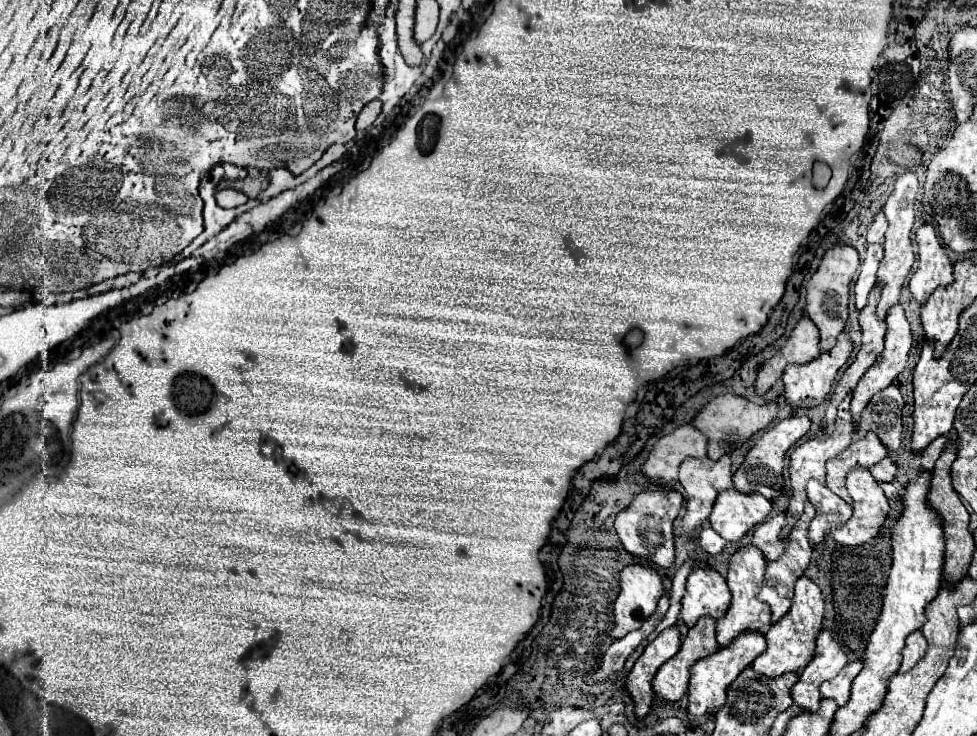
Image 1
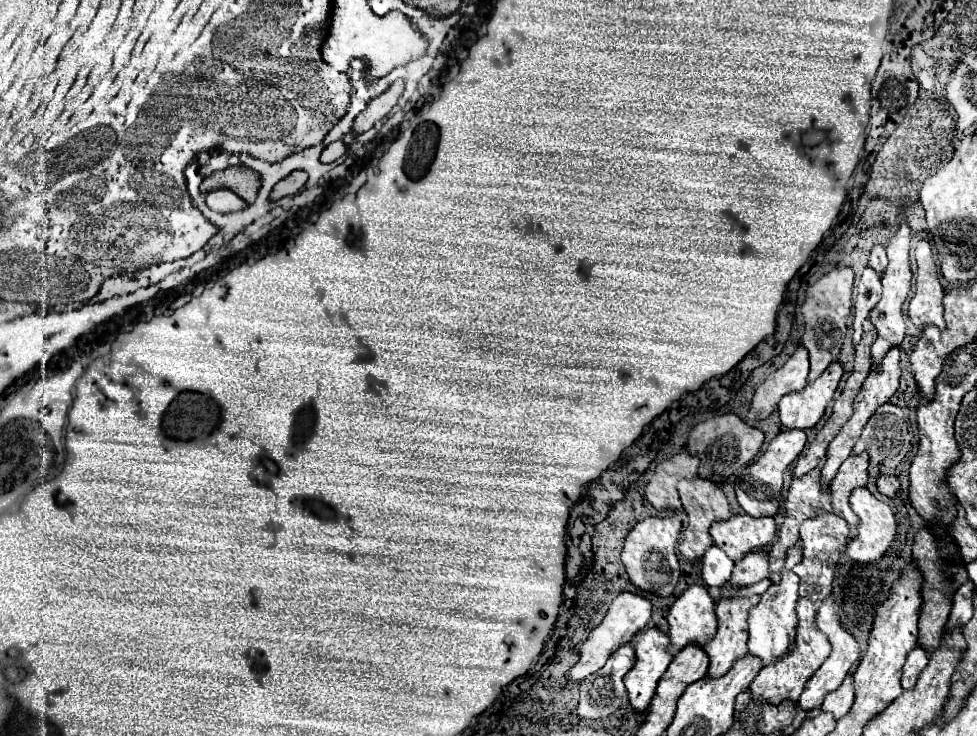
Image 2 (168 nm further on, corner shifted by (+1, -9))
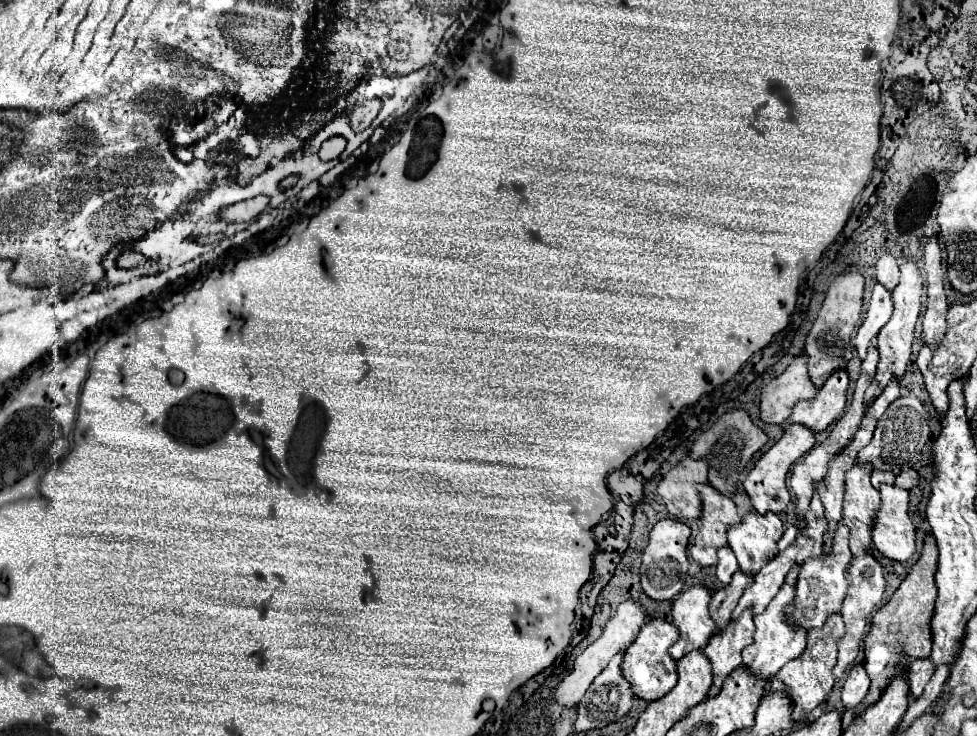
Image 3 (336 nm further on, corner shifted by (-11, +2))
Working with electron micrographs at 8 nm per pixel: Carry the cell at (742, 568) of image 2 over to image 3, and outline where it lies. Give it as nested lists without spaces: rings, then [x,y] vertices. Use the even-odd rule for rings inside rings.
[[[738,571],[732,577],[732,583],[724,589],[720,589],[712,601],[710,601],[710,613],[712,613],[712,621],[716,621],[716,633],[722,633],[724,627],[730,623],[732,611],[738,605],[738,599],[742,597],[744,589],[752,583],[752,575],[746,575],[742,571]]]

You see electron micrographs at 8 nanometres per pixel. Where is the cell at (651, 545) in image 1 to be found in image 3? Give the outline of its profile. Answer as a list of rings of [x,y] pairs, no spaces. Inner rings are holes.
[[[662,519],[654,525],[652,533],[650,533],[650,543],[644,551],[642,557],[642,567],[640,567],[640,575],[642,575],[642,591],[654,599],[654,601],[670,601],[674,597],[678,597],[686,585],[686,571],[688,571],[688,541],[690,541],[690,527],[680,523],[680,521],[672,521],[672,519]]]

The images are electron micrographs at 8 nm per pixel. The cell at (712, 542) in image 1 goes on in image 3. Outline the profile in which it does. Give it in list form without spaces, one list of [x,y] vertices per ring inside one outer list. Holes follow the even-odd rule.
[[[722,547],[718,551],[718,565],[716,565],[716,577],[722,581],[722,583],[730,583],[732,575],[738,571],[738,561],[736,561],[736,555],[732,553],[730,547]]]

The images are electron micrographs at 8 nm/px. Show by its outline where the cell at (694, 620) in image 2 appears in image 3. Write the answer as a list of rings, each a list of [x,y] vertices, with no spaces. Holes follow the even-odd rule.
[[[690,587],[672,603],[672,623],[680,631],[680,639],[668,649],[676,661],[692,649],[702,649],[714,635],[714,621],[708,613],[710,591],[706,587]]]

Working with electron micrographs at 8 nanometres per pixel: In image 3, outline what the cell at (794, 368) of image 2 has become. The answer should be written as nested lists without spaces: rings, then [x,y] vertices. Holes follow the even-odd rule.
[[[800,355],[792,365],[776,379],[772,379],[760,399],[760,419],[770,425],[786,425],[792,407],[798,401],[808,401],[816,397],[818,389],[812,385],[806,365],[806,355]]]

